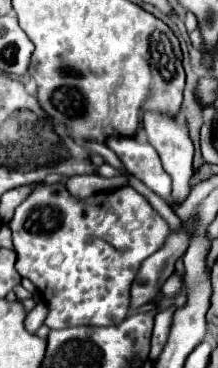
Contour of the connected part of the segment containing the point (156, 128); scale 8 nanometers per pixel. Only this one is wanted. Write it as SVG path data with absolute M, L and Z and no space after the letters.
M145 113L143 115L143 131L147 141L155 147L155 151L159 153L159 159L163 163L163 169L169 173L171 181L173 181L173 189L171 189L171 197L169 201L173 203L183 203L191 191L191 177L193 177L193 143L187 135L187 127L183 117L167 117L167 115L159 115L159 113Z

